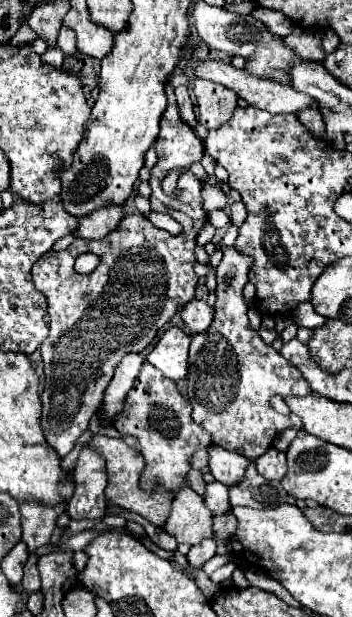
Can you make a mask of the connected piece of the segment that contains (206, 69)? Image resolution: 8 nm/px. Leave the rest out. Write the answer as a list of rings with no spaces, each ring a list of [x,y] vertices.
[[[222,61],[196,63],[194,73],[196,73],[198,79],[216,81],[216,83],[222,83],[222,85],[230,87],[230,89],[236,91],[238,97],[244,99],[248,105],[254,105],[254,107],[258,107],[258,109],[264,109],[264,111],[268,111],[268,113],[272,113],[272,115],[278,115],[278,113],[294,113],[294,115],[298,115],[300,111],[306,111],[306,109],[316,109],[316,111],[320,111],[320,103],[318,103],[314,97],[308,97],[308,95],[296,91],[292,85],[278,83],[278,81],[270,81],[270,79],[256,79],[256,77],[244,73],[242,69],[234,69],[232,65],[222,63]]]

